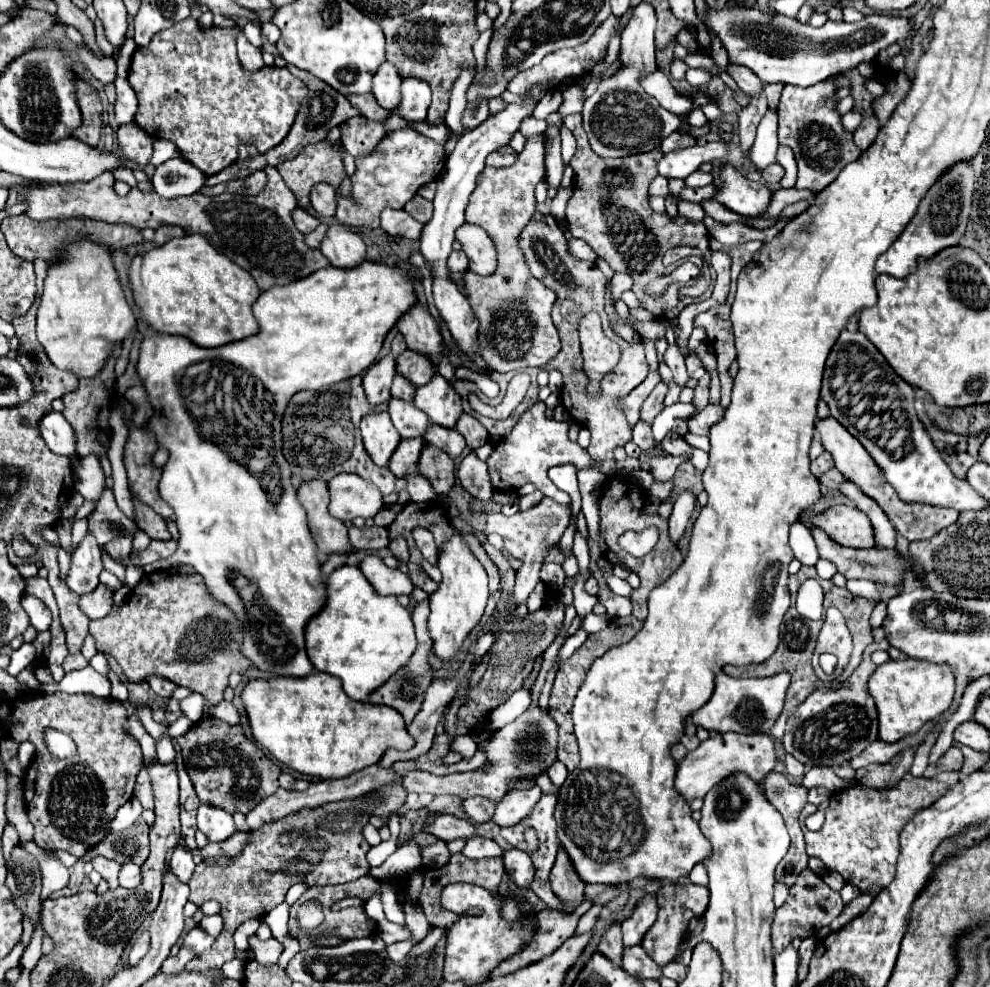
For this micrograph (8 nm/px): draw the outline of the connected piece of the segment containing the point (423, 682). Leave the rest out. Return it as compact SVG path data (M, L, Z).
M419 601L413 611L413 623L415 623L415 631L417 631L417 649L411 655L411 659L407 661L407 665L403 665L403 669L399 669L397 673L393 673L393 677L389 681L385 681L385 685L381 685L379 689L375 689L375 693L369 695L369 703L375 705L389 705L393 709L397 709L405 723L409 725L415 717L415 713L419 713L421 705L423 705L423 693L427 691L427 687L433 681L433 673L431 673L431 665L429 665L429 655L431 655L431 635L427 633L427 613L429 613L429 601Z

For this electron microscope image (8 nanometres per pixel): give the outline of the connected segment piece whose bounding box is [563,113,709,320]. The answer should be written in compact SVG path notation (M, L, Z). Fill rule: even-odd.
M579 113L577 115L567 115L563 119L563 123L565 123L567 129L571 129L571 133L577 139L577 151L575 151L575 155L571 159L571 167L575 171L575 183L573 183L573 195L571 195L569 203L567 203L567 227L569 227L569 233L573 237L579 237L579 239L587 241L591 245L591 249L601 259L605 259L613 271L631 273L631 277L633 277L633 293L637 295L637 299L641 301L641 305L645 307L645 310L650 312L650 309L653 309L653 313L657 317L665 317L668 320L675 318L675 315L679 315L681 309L687 305L685 297L679 295L677 287L671 287L661 297L651 297L649 293L645 293L645 287L653 279L665 275L667 269L663 267L661 257L669 247L679 247L679 245L707 247L705 241L709 241L709 233L707 233L703 223L691 223L691 221L687 221L683 217L677 217L675 221L669 221L667 215L655 215L651 211L651 207L647 203L647 187L649 187L649 181L653 181L659 175L657 163L659 163L659 157L663 157L663 151L653 149L649 153L637 153L637 155L629 155L629 157L623 157L623 159L601 159L589 147L587 135L583 133Z

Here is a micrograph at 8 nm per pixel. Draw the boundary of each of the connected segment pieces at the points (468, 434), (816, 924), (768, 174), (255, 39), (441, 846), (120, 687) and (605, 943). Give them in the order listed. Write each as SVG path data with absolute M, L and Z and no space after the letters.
M463 413L463 415L459 417L455 429L465 437L465 441L467 441L467 445L469 445L471 449L481 447L481 445L487 443L487 439L489 439L487 429L485 429L475 417L471 417L469 413Z
M805 869L805 873L799 873L795 885L789 891L787 901L775 909L773 915L773 933L771 933L771 943L773 943L773 953L779 953L779 949L785 949L795 937L805 939L815 935L821 927L829 925L845 907L845 903L839 897L839 891L831 891L827 883L813 873L811 869Z
M773 163L773 165L769 165L769 167L765 167L763 171L761 171L761 175L763 175L763 179L767 181L767 183L779 183L781 181L781 177L783 177L783 167L779 165L779 163Z
M249 21L245 27L243 27L243 33L245 37L255 45L255 47L261 47L261 25L257 21Z
M435 843L431 847L423 847L421 849L421 855L423 855L423 863L427 867L441 867L449 861L449 851L447 851L447 845L445 843Z
M113 671L109 673L109 681L111 681L111 687L113 687L111 697L115 697L117 701L125 701L127 699L127 687L117 679L117 675Z
M613 923L605 929L601 941L599 941L599 953L621 965L621 955L623 955L623 939L621 939L621 925Z

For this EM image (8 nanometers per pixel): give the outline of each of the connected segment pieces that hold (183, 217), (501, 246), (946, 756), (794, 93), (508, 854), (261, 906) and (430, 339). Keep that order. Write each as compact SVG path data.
M265 167L267 187L253 197L221 193L205 197L193 193L187 197L165 199L157 193L141 193L131 189L125 197L119 197L113 189L113 173L103 173L91 181L77 181L71 185L59 183L35 183L19 187L19 201L27 205L25 215L37 221L43 219L69 219L69 217L91 217L107 223L125 223L137 229L159 225L181 225L185 233L201 233L207 241L239 267L249 271L257 281L259 289L265 291L273 285L287 285L303 279L317 269L329 267L327 257L319 249L311 249L305 243L305 235L293 227L291 211L297 207L295 195L283 183L275 167Z
M537 135L527 139L525 149L519 153L519 159L511 167L485 167L483 177L477 183L475 191L471 193L471 199L465 211L465 221L483 227L487 235L491 237L497 251L497 269L491 277L479 277L477 273L471 273L471 269L463 273L467 301L475 317L479 319L479 353L487 361L489 371L507 373L507 371L519 371L529 367L543 367L551 359L555 359L561 349L557 329L551 321L551 305L555 301L555 293L547 289L539 279L531 277L523 251L519 249L521 231L525 229L525 225L535 213L535 187L543 179L545 179L545 137Z
M949 747L941 757L939 757L939 761L937 763L933 763L933 765L929 765L927 769L925 769L925 777L935 777L937 773L941 773L941 771L957 771L957 769L961 769L961 765L963 765L963 753L959 751L959 747Z
M817 83L807 89L797 85L785 85L781 103L777 109L779 115L779 143L789 145L795 151L799 175L797 175L797 189L809 189L819 193L825 189L839 171L855 161L861 151L853 143L853 135L847 133L841 125L841 117L835 113L835 85L833 83Z
M509 849L503 853L503 863L505 863L505 871L507 871L509 879L517 887L531 885L531 877L535 877L535 869L533 869L527 853L523 853L519 849Z
M387 785L377 793L369 793L361 799L337 801L319 805L317 809L303 809L285 821L275 821L251 831L251 843L235 857L227 869L207 867L199 863L189 881L191 895L197 907L213 899L221 903L221 915L225 917L225 931L233 933L243 921L251 917L265 917L271 909L283 903L285 893L295 883L311 885L339 885L359 879L369 873L365 853L369 843L363 839L361 829L377 807L403 805L407 791L401 785Z
M421 303L403 313L403 317L399 317L397 321L397 327L403 333L409 349L429 355L435 363L439 363L443 339L435 323L435 317Z

